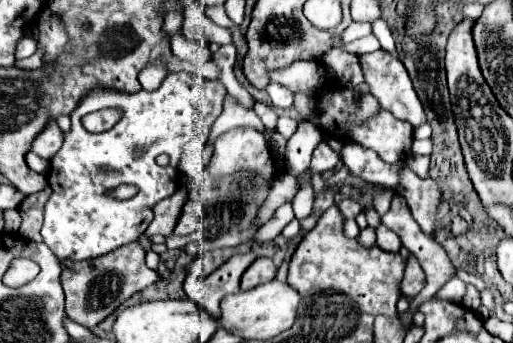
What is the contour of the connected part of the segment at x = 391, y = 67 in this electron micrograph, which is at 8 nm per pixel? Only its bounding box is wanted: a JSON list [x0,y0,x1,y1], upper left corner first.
[358,50,426,128]

